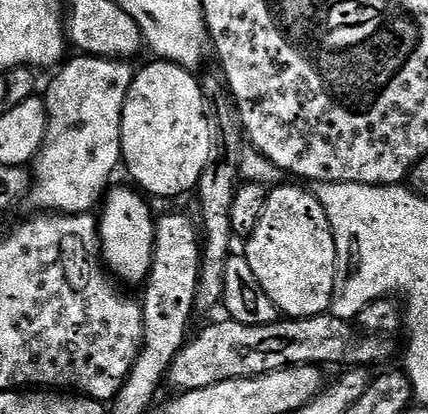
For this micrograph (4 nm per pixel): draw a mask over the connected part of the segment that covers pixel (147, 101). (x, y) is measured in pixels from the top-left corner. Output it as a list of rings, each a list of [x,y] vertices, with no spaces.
[[[161,59],[151,62],[151,65],[135,72],[134,82],[126,96],[122,112],[122,160],[124,169],[130,172],[131,179],[135,181],[133,184],[143,194],[151,198],[178,197],[181,193],[186,195],[198,188],[198,180],[208,163],[210,146],[214,144],[212,117],[199,78],[191,70]]]

